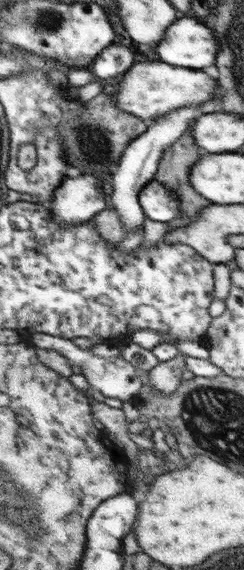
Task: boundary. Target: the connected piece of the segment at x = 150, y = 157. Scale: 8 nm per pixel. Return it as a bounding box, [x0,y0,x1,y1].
[111,105,196,231]

